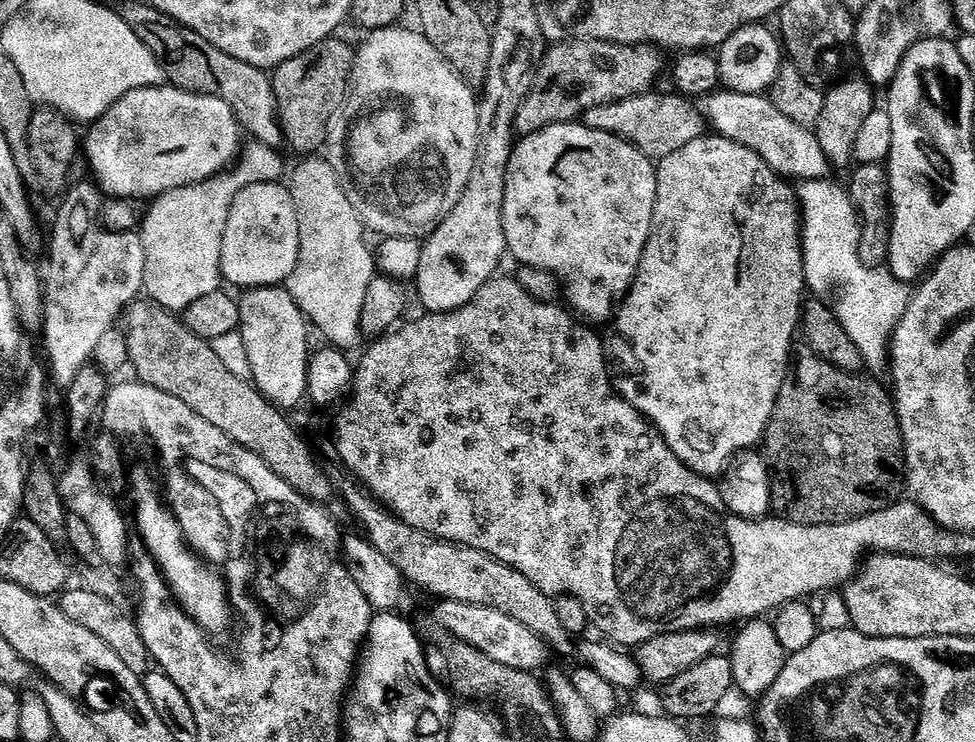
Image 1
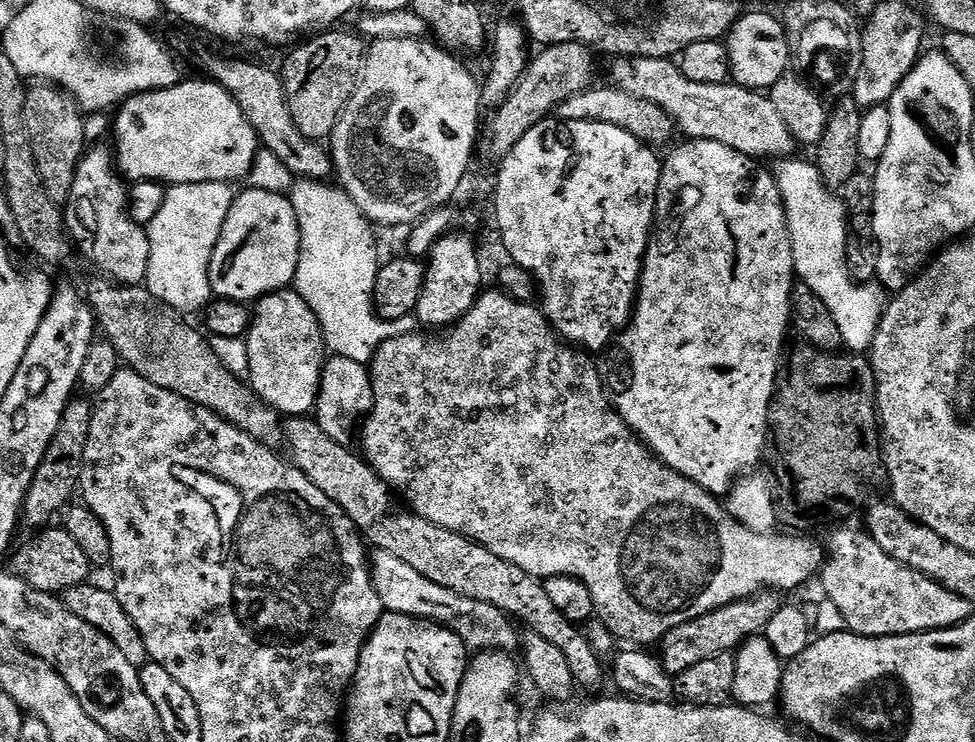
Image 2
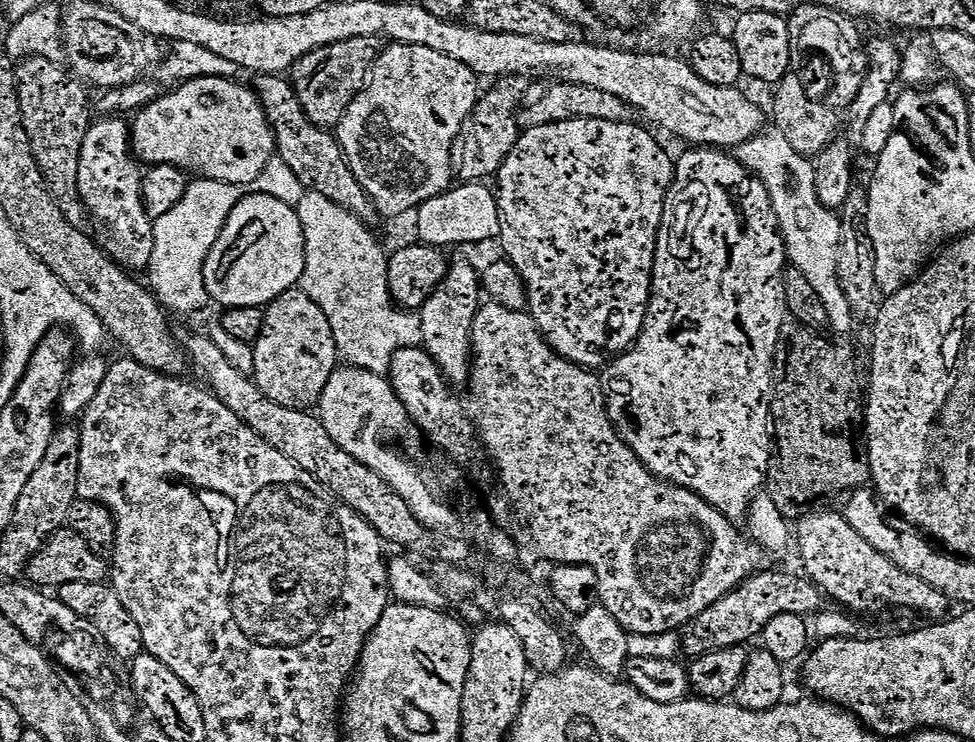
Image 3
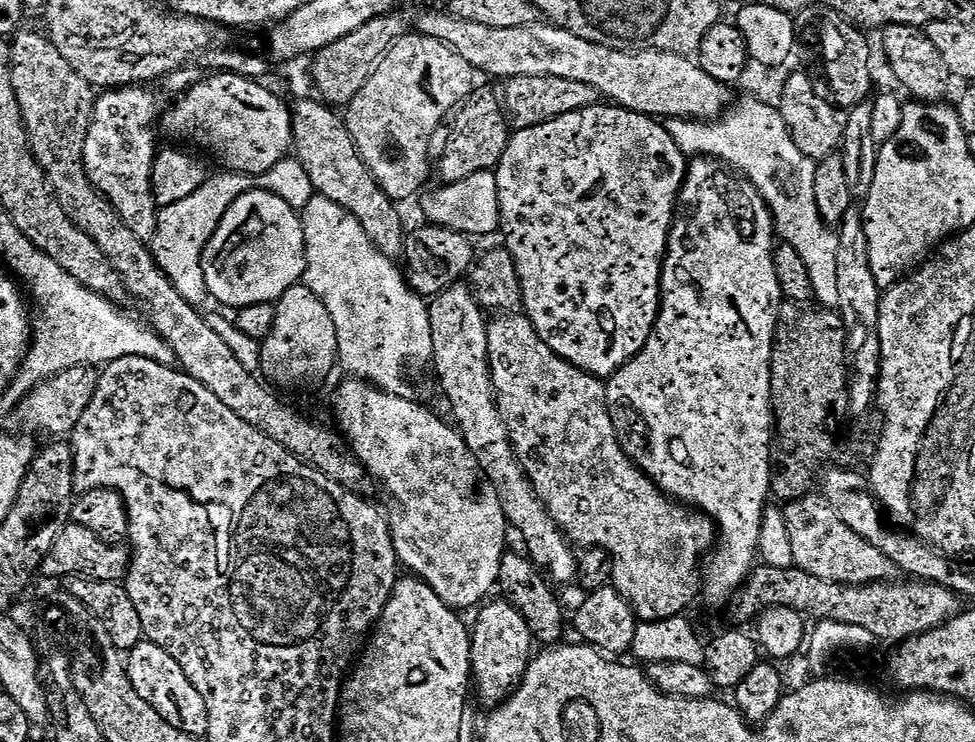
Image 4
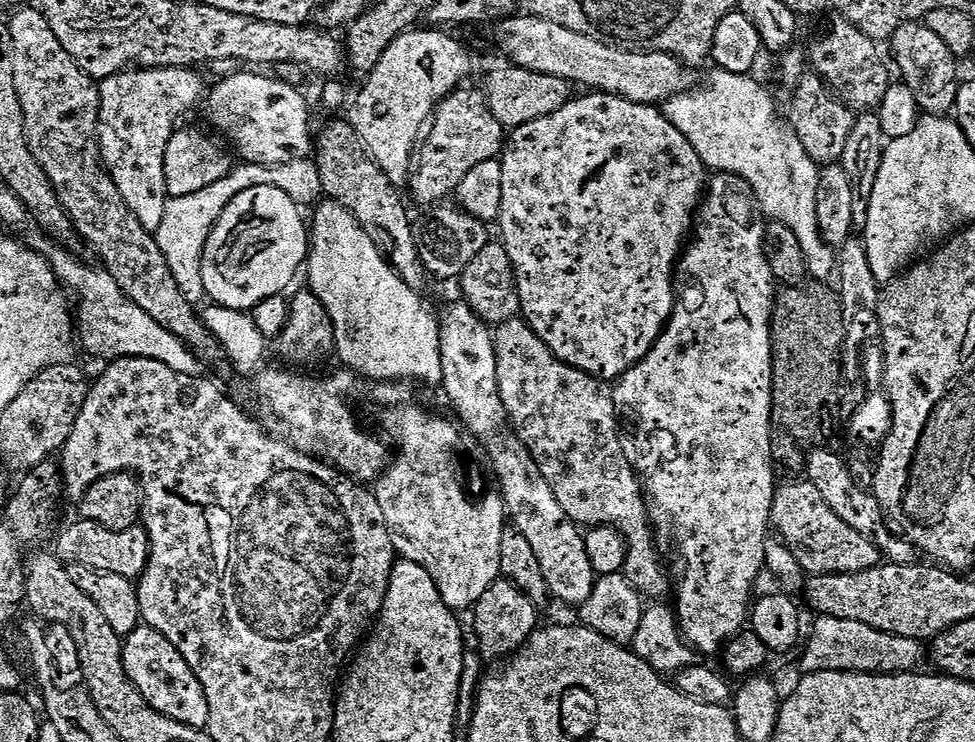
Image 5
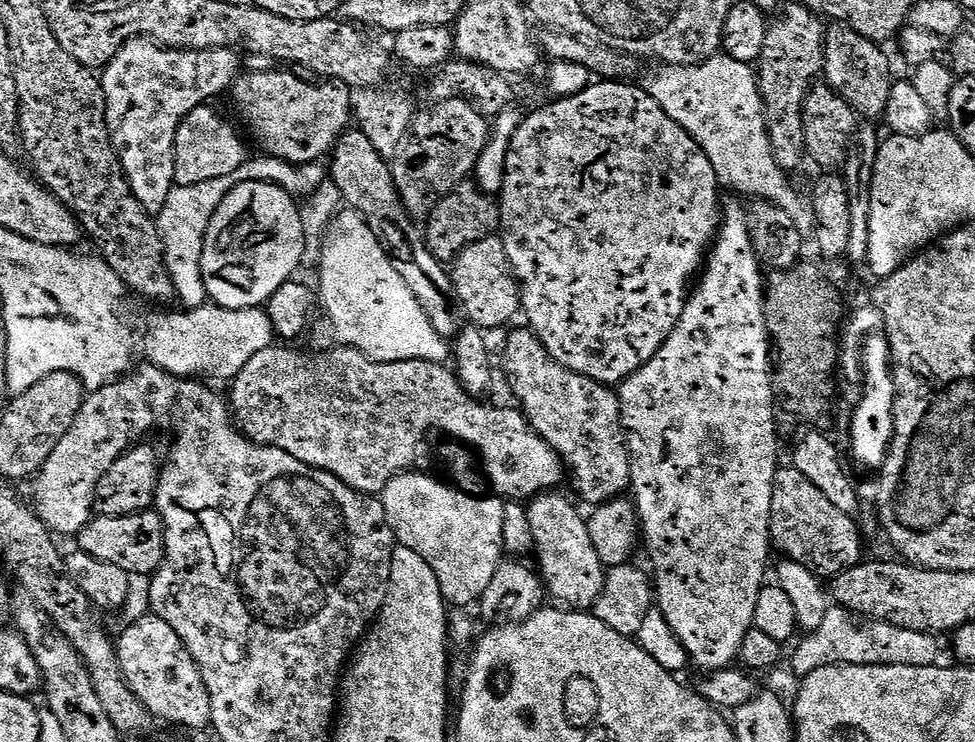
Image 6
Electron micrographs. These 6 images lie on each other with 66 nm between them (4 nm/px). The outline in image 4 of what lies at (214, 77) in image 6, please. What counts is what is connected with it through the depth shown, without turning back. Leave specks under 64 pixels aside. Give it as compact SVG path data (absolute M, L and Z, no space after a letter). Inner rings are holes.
M125 86L97 95L94 115L84 147L84 165L92 184L112 203L117 212L126 214L128 225L134 230L134 234L138 234L138 238L145 242L151 241L156 235L153 213L157 211L158 207L155 195L152 193L152 175L158 153L156 128L158 132L158 121L162 116L160 100L148 88L151 87Z

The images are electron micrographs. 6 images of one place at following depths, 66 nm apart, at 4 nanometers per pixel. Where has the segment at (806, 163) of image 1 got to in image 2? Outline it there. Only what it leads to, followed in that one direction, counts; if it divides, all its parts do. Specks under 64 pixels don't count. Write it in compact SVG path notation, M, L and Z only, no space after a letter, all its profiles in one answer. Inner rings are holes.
M659 55L642 56L639 58L620 58L615 61L612 68L611 83L617 88L626 90L646 102L654 102L671 118L673 125L685 132L685 137L694 140L713 140L722 142L734 150L741 152L743 156L761 158L760 156L776 156L775 158L788 158L797 151L798 145L786 122L782 122L782 114L774 110L774 102L767 95L751 88L741 88L735 82L727 82L716 85L702 85L686 78L683 70L673 63L671 59L661 58Z

